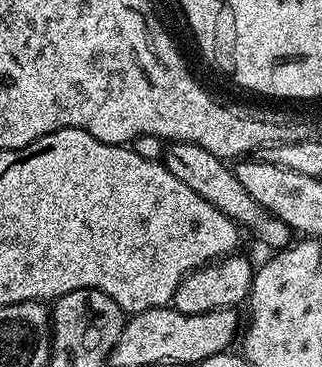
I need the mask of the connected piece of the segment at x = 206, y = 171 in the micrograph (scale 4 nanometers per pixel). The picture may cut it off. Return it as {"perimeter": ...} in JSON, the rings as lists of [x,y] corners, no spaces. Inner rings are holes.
{"perimeter":[[[169,143],[164,150],[164,165],[172,172],[172,176],[176,176],[176,180],[188,184],[188,188],[192,188],[192,192],[196,192],[196,196],[204,196],[204,200],[208,200],[208,204],[220,208],[220,212],[224,212],[224,216],[228,216],[245,233],[247,230],[248,233],[255,234],[264,245],[271,246],[269,248],[271,251],[284,250],[291,245],[290,226],[258,204],[248,194],[243,184],[237,180],[235,171],[223,159],[212,156],[212,152],[204,152],[204,148],[200,148],[200,144]]]}

